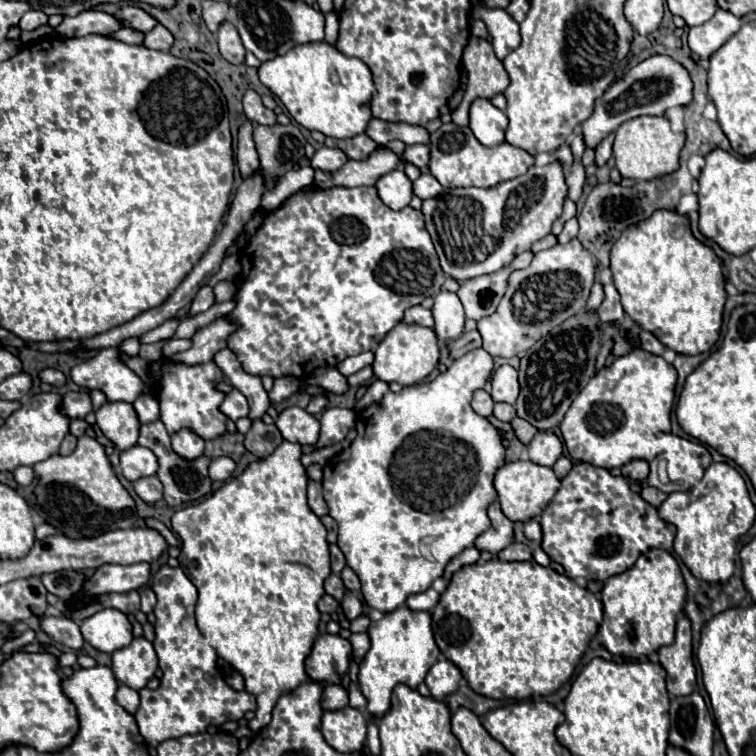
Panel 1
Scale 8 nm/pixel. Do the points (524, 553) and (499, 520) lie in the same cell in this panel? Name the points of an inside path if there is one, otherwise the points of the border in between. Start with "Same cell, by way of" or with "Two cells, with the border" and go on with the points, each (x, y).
Two cells, with the border (496, 557), (497, 554), (500, 553), (500, 551), (502, 551), (502, 549), (505, 549), (506, 547), (508, 547), (508, 545), (511, 545), (515, 541)

